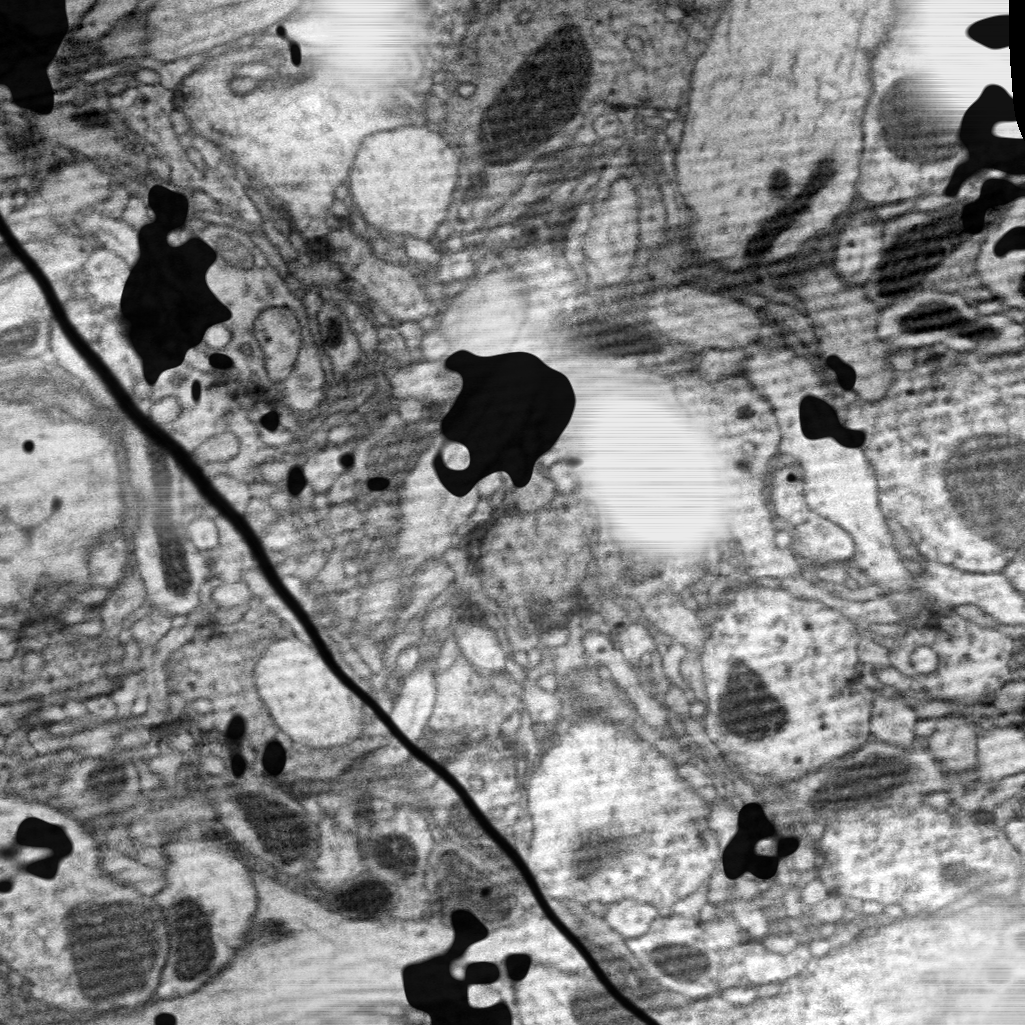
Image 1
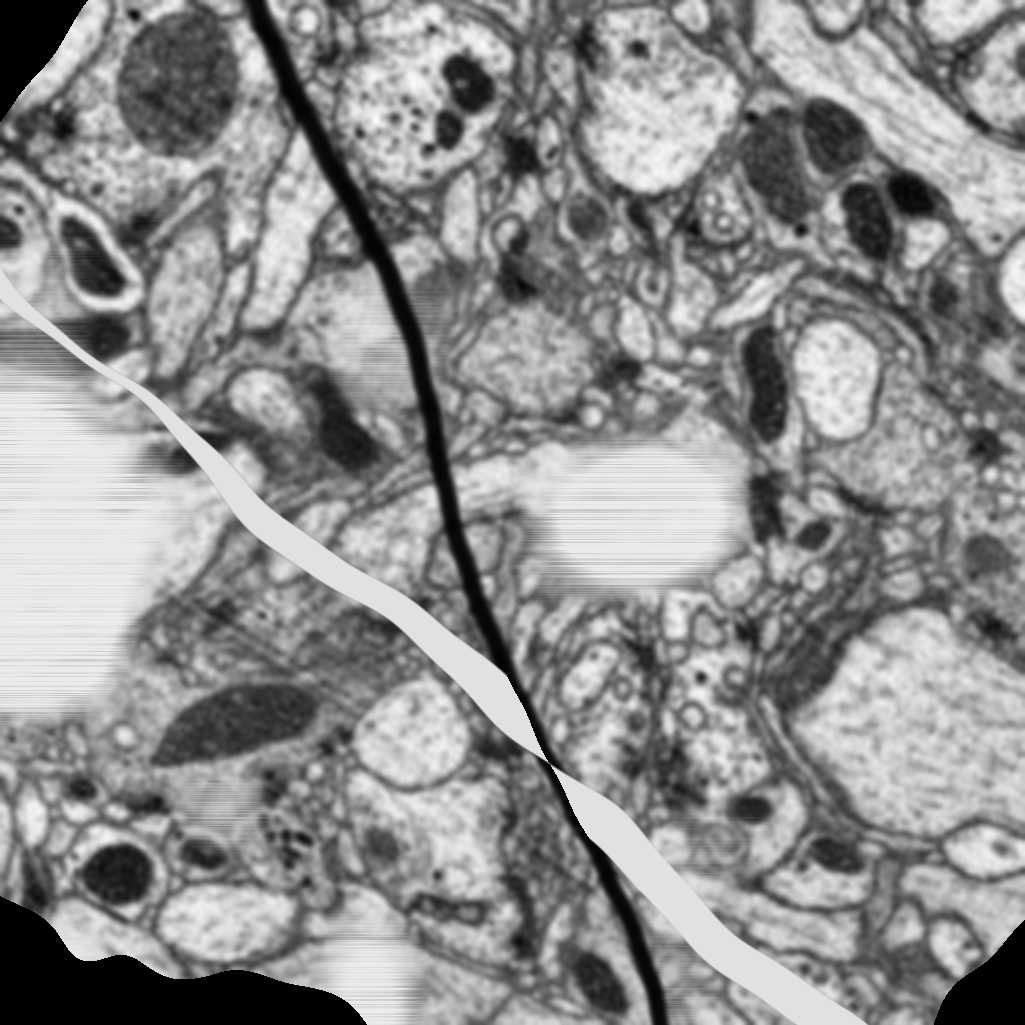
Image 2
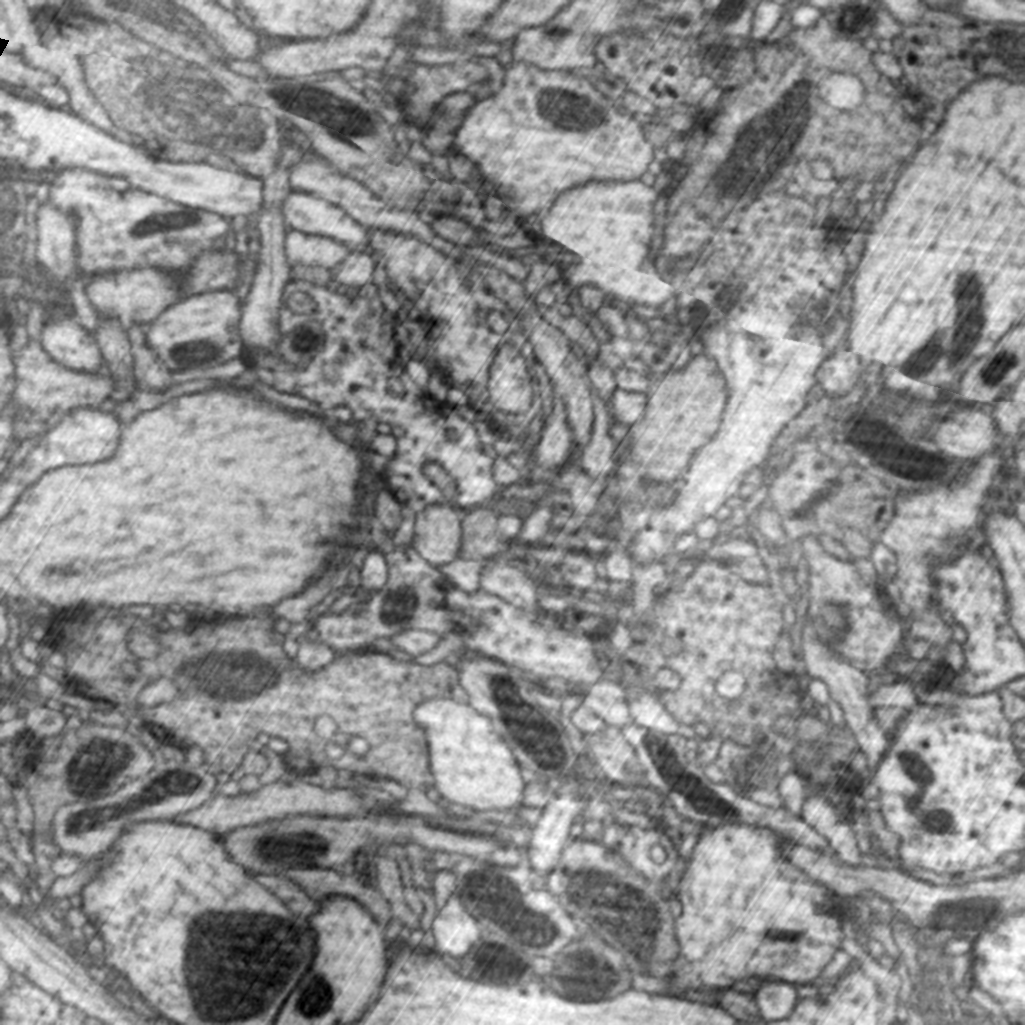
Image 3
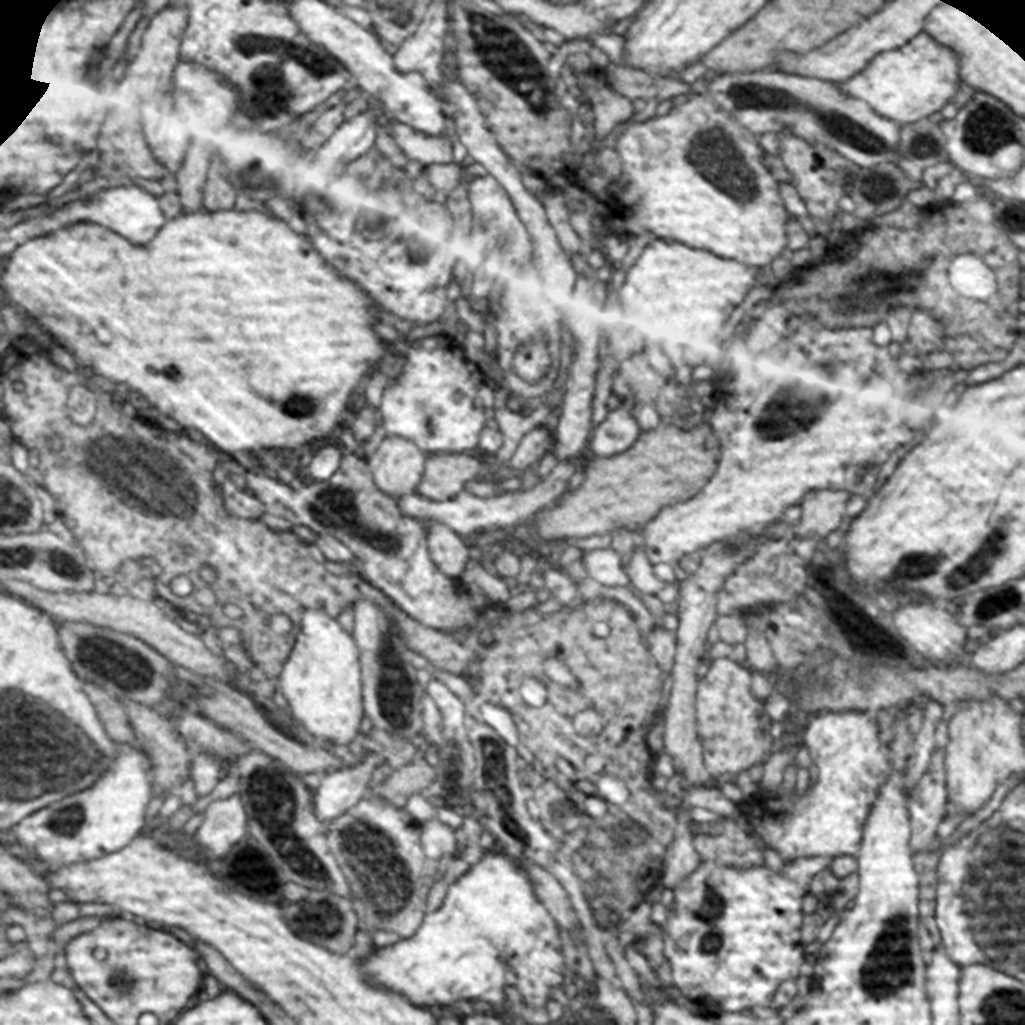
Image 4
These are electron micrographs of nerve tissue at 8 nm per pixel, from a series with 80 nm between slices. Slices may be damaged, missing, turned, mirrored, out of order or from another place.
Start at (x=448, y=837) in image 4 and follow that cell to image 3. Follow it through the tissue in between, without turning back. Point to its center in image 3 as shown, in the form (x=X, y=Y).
(x=636, y=846)

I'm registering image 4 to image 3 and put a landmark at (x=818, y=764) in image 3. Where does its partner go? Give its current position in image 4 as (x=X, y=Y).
(x=627, y=840)

